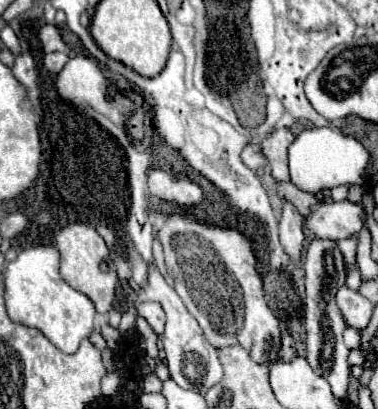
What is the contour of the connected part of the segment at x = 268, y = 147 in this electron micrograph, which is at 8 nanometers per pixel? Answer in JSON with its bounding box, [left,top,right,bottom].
[263,127,293,181]

